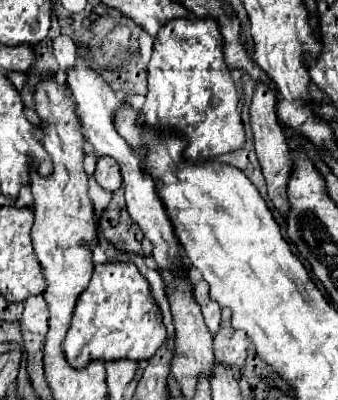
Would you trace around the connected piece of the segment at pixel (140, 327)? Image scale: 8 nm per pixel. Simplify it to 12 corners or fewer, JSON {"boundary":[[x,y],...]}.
{"boundary":[[134,264],[94,266],[62,348],[72,368],[150,360],[162,312]]}

